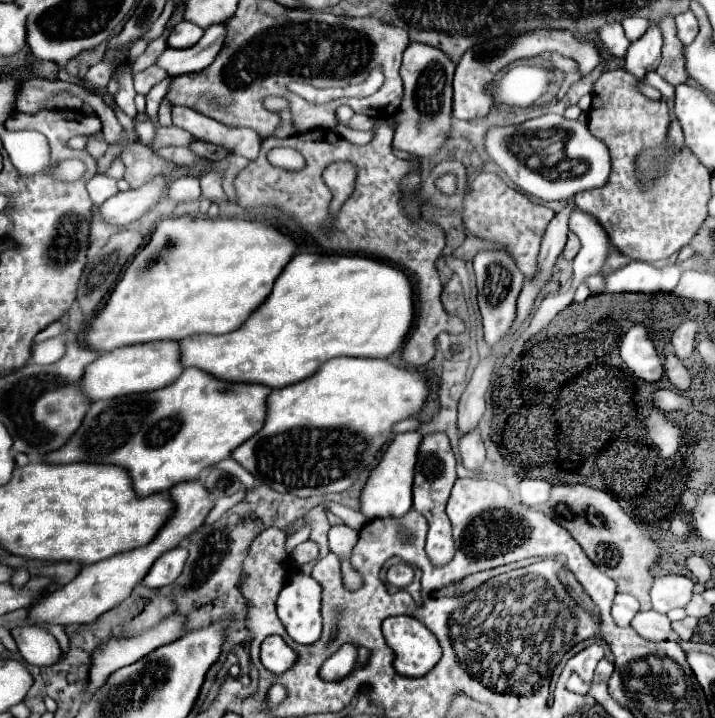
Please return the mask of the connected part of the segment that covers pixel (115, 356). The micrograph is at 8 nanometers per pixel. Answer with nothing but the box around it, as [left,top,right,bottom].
[82,341,182,403]

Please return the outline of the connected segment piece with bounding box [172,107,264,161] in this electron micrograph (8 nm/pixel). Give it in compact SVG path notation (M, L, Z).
M172 107L172 123L192 133L196 139L222 145L230 153L242 155L250 161L258 157L262 141L264 141L264 137L260 137L256 131L250 131L246 127L230 127L230 125L218 123L186 107Z

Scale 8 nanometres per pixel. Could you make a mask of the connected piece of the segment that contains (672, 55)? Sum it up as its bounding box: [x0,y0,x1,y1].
[656,13,690,85]

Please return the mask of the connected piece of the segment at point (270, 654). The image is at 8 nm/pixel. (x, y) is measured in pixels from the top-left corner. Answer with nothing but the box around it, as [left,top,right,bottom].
[262,635,296,673]

